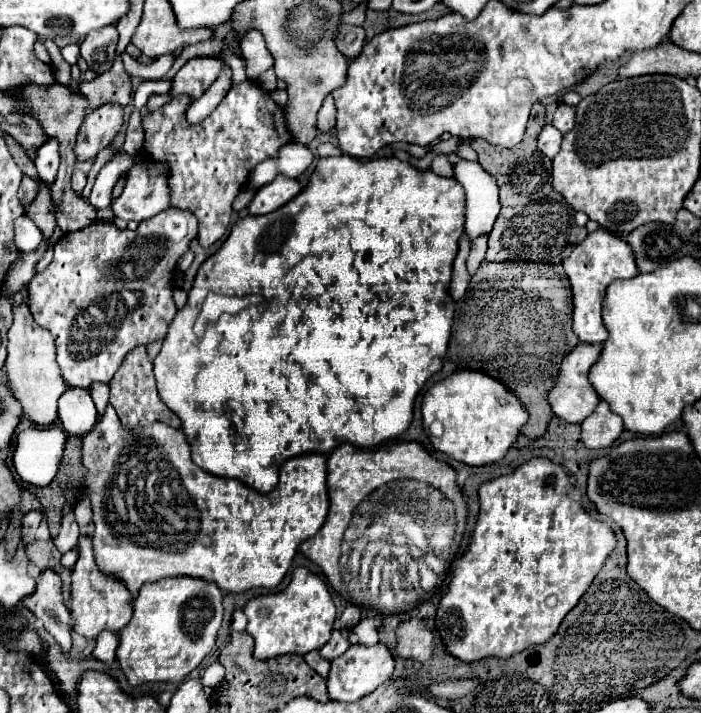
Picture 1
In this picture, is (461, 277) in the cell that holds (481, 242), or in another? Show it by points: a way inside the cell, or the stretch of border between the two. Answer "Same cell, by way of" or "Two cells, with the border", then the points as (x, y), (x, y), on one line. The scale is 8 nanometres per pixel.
Two cells, with the border (471, 239), (471, 250), (466, 264), (468, 272), (470, 272), (470, 274), (472, 275)

